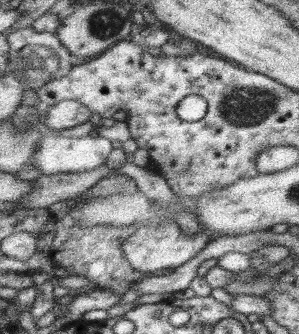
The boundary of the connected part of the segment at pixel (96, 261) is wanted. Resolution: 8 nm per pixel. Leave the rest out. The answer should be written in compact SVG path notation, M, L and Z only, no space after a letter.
M66 214L59 220L55 220L56 235L54 236L50 255L60 269L68 270L70 275L80 276L92 282L92 288L106 288L111 281L126 281L126 283L138 283L144 279L144 273L132 269L125 253L122 251L122 242L132 235L138 225L110 227L106 224L99 226L79 226L77 221Z

